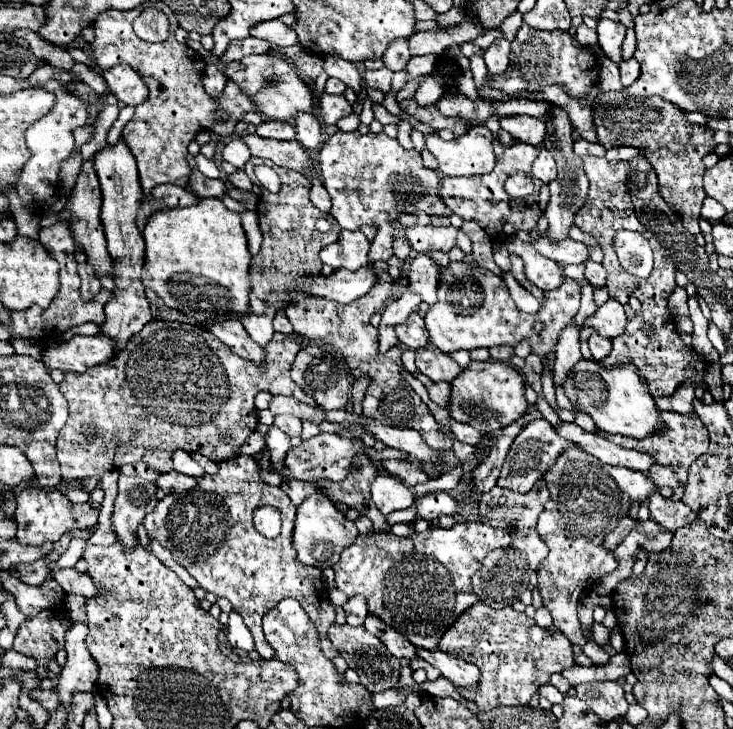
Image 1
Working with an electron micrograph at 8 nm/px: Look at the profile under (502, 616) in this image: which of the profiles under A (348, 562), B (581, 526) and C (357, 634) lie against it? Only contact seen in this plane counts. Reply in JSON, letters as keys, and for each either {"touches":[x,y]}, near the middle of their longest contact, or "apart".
{"A":{"touches":[454,622]},"B":{"touches":[563,634]},"C":"apart"}

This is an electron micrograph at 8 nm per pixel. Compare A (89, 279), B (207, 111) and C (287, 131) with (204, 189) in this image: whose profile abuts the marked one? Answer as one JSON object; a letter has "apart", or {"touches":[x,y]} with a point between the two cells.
{"A":"apart","B":{"touches":[188,177]},"C":"apart"}

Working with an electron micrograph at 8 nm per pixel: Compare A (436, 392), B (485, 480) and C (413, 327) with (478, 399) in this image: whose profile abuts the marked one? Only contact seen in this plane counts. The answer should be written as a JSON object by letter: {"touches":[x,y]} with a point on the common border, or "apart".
{"A":{"touches":[449,396]},"B":{"touches":[513,422]},"C":"apart"}

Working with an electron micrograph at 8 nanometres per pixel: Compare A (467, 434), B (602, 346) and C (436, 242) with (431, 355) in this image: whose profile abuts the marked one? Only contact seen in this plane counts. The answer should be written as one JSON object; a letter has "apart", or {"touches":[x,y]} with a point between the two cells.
{"A":"apart","B":"apart","C":"apart"}

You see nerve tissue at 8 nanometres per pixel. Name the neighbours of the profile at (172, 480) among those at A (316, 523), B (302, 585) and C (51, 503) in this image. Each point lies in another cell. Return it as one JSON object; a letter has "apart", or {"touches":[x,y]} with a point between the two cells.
{"A":"apart","B":{"touches":[184,490]},"C":"apart"}

